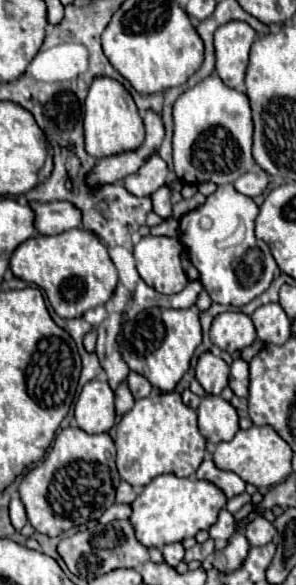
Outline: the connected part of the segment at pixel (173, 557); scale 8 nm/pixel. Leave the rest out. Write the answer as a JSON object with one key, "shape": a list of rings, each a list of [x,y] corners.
{"shape":[[[180,542],[176,544],[168,544],[162,548],[162,554],[164,554],[164,560],[170,564],[170,566],[176,566],[182,558],[184,558],[184,546]]]}

